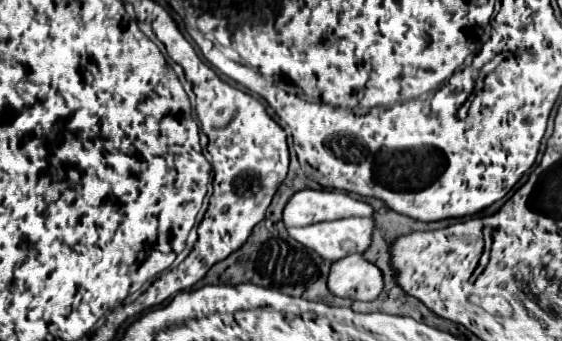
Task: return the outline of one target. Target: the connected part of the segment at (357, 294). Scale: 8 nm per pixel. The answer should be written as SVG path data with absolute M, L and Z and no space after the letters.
M353 254L331 266L327 284L335 296L371 302L383 292L383 274L361 254Z

